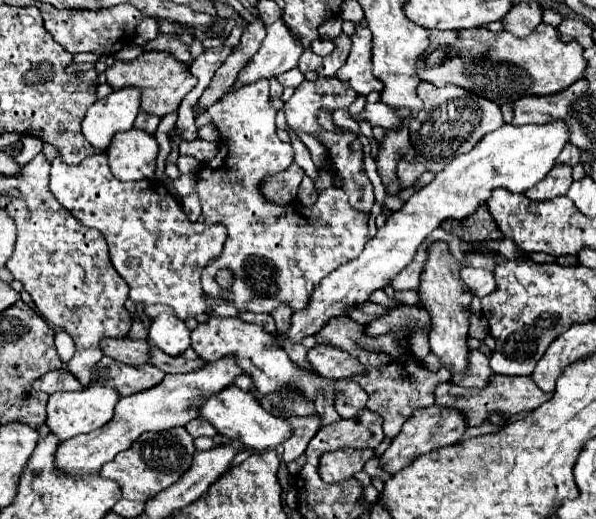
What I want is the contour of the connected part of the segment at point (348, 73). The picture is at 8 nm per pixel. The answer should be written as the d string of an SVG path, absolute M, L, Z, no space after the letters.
M359 28L351 36L353 48L349 52L347 62L339 68L337 78L347 82L355 92L367 96L369 92L381 92L383 84L371 72L371 30Z

